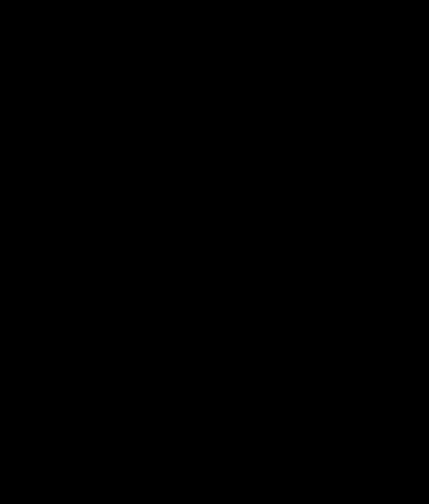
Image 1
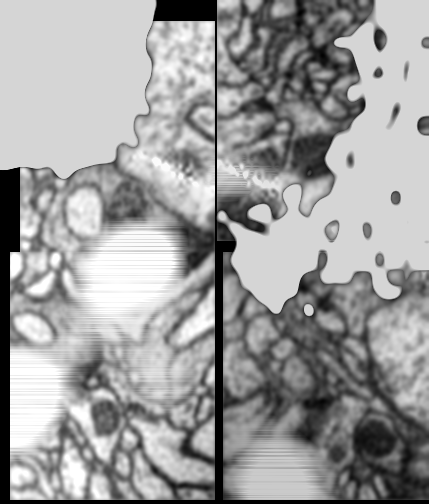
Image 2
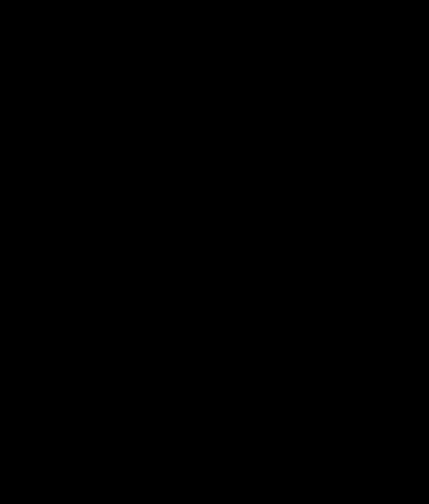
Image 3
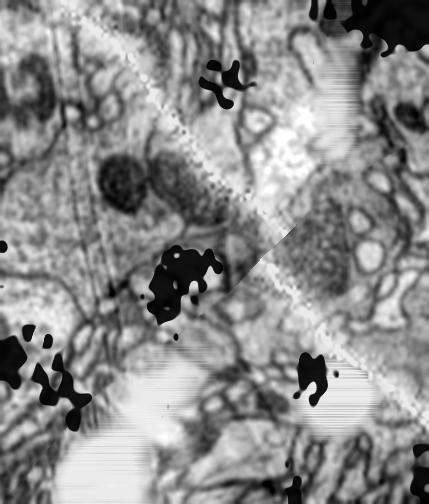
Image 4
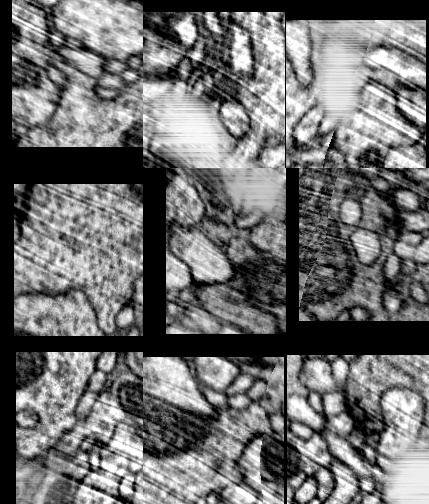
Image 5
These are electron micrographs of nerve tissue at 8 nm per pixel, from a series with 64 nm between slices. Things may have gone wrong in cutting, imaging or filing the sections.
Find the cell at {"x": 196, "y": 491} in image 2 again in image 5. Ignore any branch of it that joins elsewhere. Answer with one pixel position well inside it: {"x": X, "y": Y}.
{"x": 240, "y": 497}

